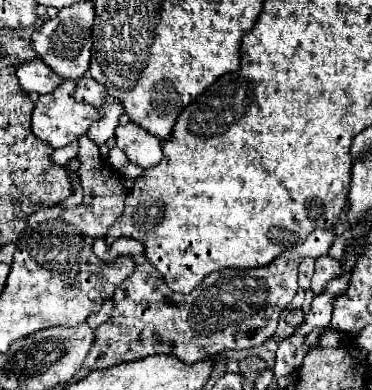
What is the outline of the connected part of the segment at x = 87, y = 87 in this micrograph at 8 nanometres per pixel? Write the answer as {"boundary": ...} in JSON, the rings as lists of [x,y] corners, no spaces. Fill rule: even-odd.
{"boundary":[[[85,76],[83,80],[77,82],[77,90],[75,90],[75,98],[77,98],[77,100],[89,102],[89,104],[93,104],[93,106],[101,106],[105,96],[107,96],[107,90],[105,90],[99,82],[91,80],[89,76]]]}

